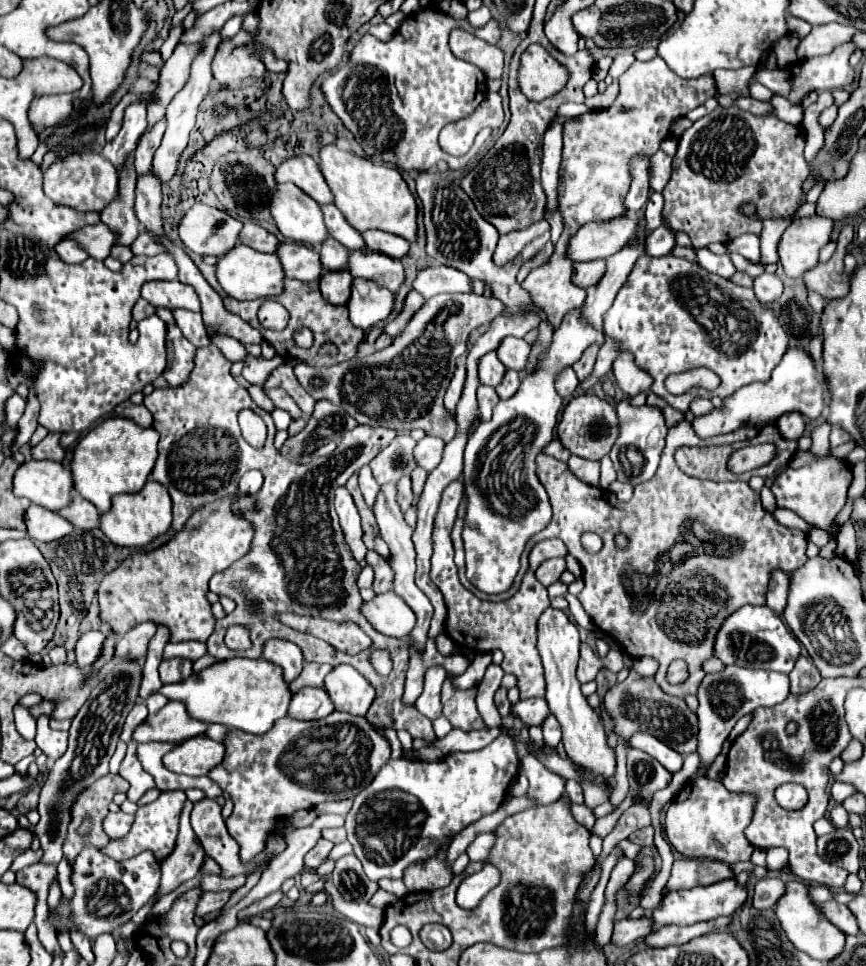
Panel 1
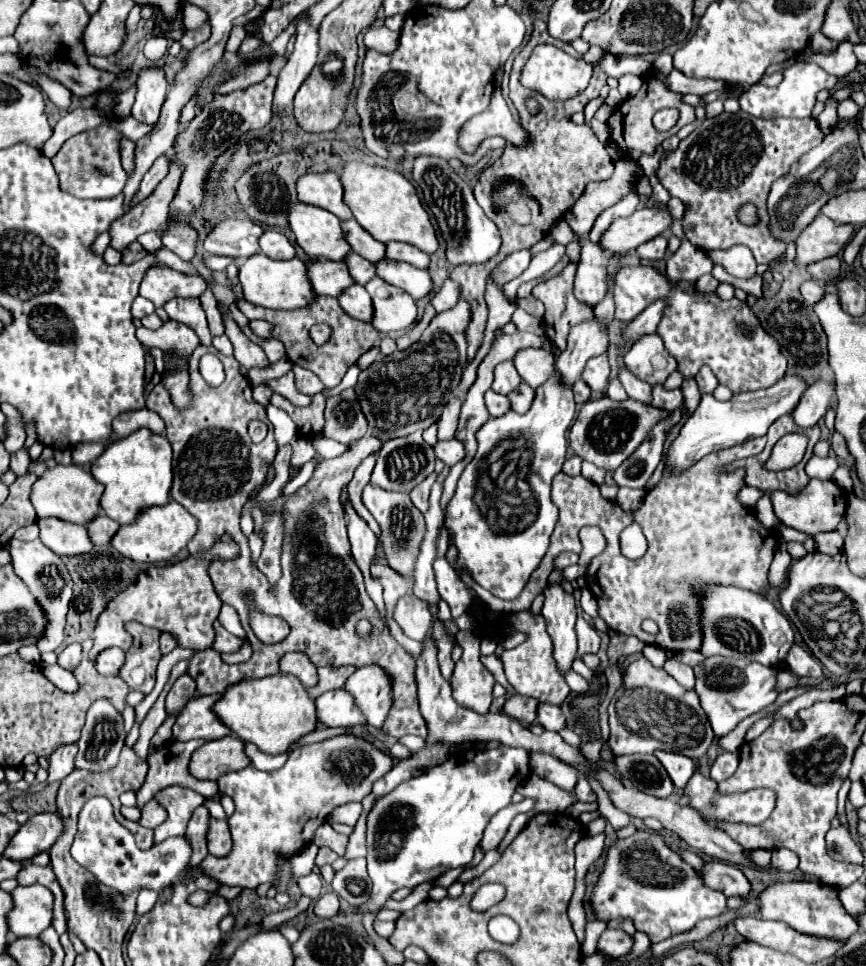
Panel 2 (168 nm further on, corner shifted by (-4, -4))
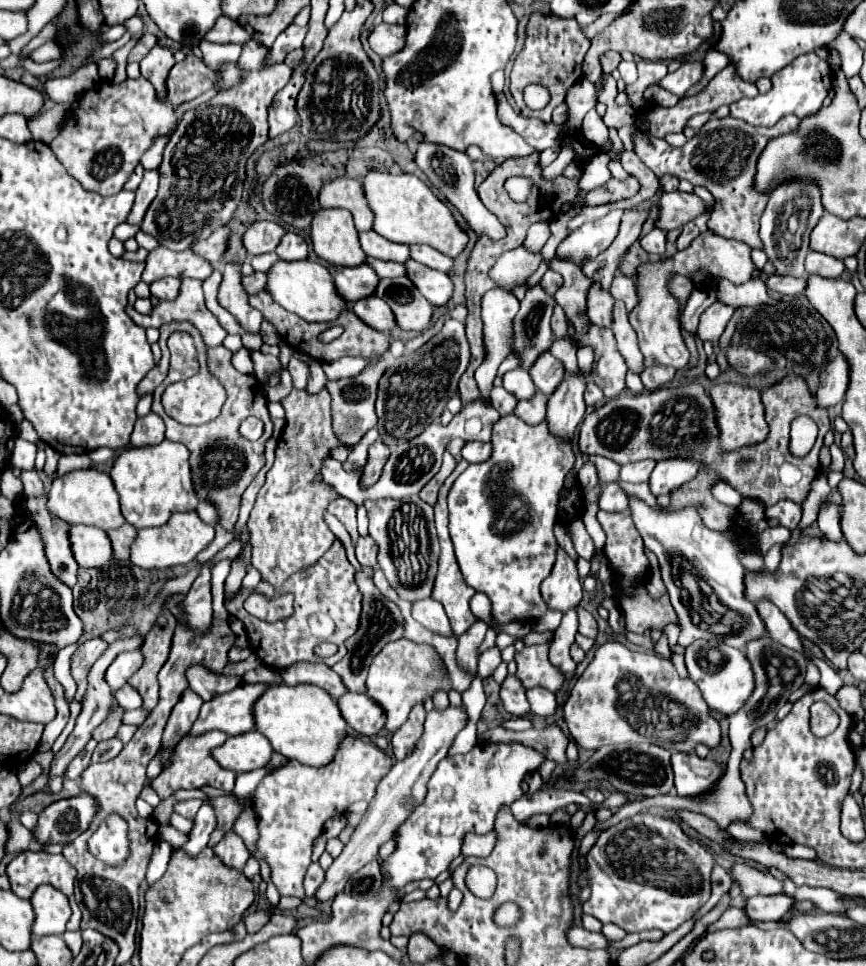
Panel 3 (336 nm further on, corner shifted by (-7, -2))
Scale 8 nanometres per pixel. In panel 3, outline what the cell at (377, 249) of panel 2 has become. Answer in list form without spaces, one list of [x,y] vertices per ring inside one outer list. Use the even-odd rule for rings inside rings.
[[[373,229],[369,231],[361,231],[359,233],[359,241],[363,251],[369,257],[377,257],[383,261],[395,261],[395,263],[403,263],[407,261],[409,253],[407,253],[407,245],[399,245],[399,243],[391,243],[385,237],[377,235]]]

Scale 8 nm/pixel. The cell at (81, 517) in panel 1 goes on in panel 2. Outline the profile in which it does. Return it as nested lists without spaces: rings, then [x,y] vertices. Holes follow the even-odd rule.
[[[98,515],[94,521],[88,523],[88,533],[90,533],[90,539],[94,545],[110,545],[112,541],[112,535],[116,535],[118,531],[118,523],[106,515]]]

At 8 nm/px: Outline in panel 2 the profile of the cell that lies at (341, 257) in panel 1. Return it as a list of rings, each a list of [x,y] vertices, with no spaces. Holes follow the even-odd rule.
[[[348,253],[346,257],[346,265],[350,269],[350,275],[354,277],[356,283],[360,285],[366,285],[372,277],[376,277],[376,267],[372,261],[360,257],[358,253]]]

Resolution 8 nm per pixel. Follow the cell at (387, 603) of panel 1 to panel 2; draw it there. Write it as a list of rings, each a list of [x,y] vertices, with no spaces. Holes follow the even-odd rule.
[[[408,595],[398,601],[394,611],[394,621],[402,627],[402,631],[416,641],[424,641],[430,625],[432,625],[432,613],[428,611],[428,603]]]

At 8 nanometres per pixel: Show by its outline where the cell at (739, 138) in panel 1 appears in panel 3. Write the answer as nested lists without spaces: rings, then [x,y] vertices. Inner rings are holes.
[[[787,115],[783,117],[777,125],[773,127],[755,127],[755,125],[747,125],[745,121],[739,121],[735,117],[725,117],[725,119],[709,119],[701,129],[695,131],[695,137],[691,137],[683,147],[673,147],[669,145],[665,139],[635,139],[635,153],[639,155],[639,159],[657,175],[663,177],[665,173],[677,177],[677,179],[687,179],[691,185],[701,185],[705,189],[709,189],[709,193],[715,197],[715,207],[713,213],[707,221],[709,231],[713,231],[715,235],[727,237],[727,239],[739,239],[745,241],[751,249],[763,249],[763,241],[759,237],[759,217],[767,205],[767,191],[757,191],[755,187],[755,173],[757,173],[757,159],[763,153],[763,149],[767,147],[767,143],[773,137],[779,135],[787,135],[787,133],[795,133],[799,129],[799,119],[795,115]]]

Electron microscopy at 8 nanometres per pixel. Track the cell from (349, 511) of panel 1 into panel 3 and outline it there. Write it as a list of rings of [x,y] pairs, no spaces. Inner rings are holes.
[[[365,535],[365,537],[359,537],[357,543],[355,543],[355,555],[357,555],[357,561],[361,565],[375,565],[377,563],[377,545],[375,545],[375,539],[371,535]]]

